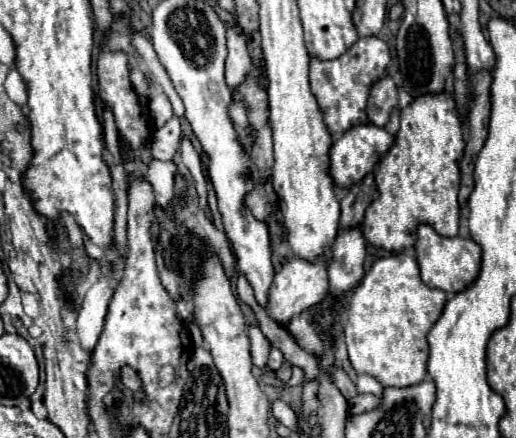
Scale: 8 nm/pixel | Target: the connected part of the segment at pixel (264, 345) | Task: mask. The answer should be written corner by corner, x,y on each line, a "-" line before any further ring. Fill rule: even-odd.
251,324
247,326
247,332
249,332
249,340
251,340
251,358
253,358
253,364
263,368
267,364
267,356
269,356
269,350
271,350
271,344
269,340
263,336
263,332

